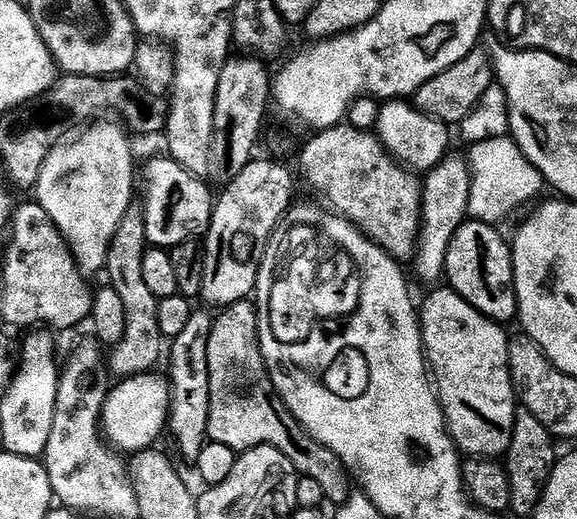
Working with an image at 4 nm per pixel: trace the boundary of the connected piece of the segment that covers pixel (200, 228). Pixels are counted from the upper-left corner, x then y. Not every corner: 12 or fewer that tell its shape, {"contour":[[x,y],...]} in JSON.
{"contour":[[171,157],[151,160],[150,244],[200,240],[215,195]]}

